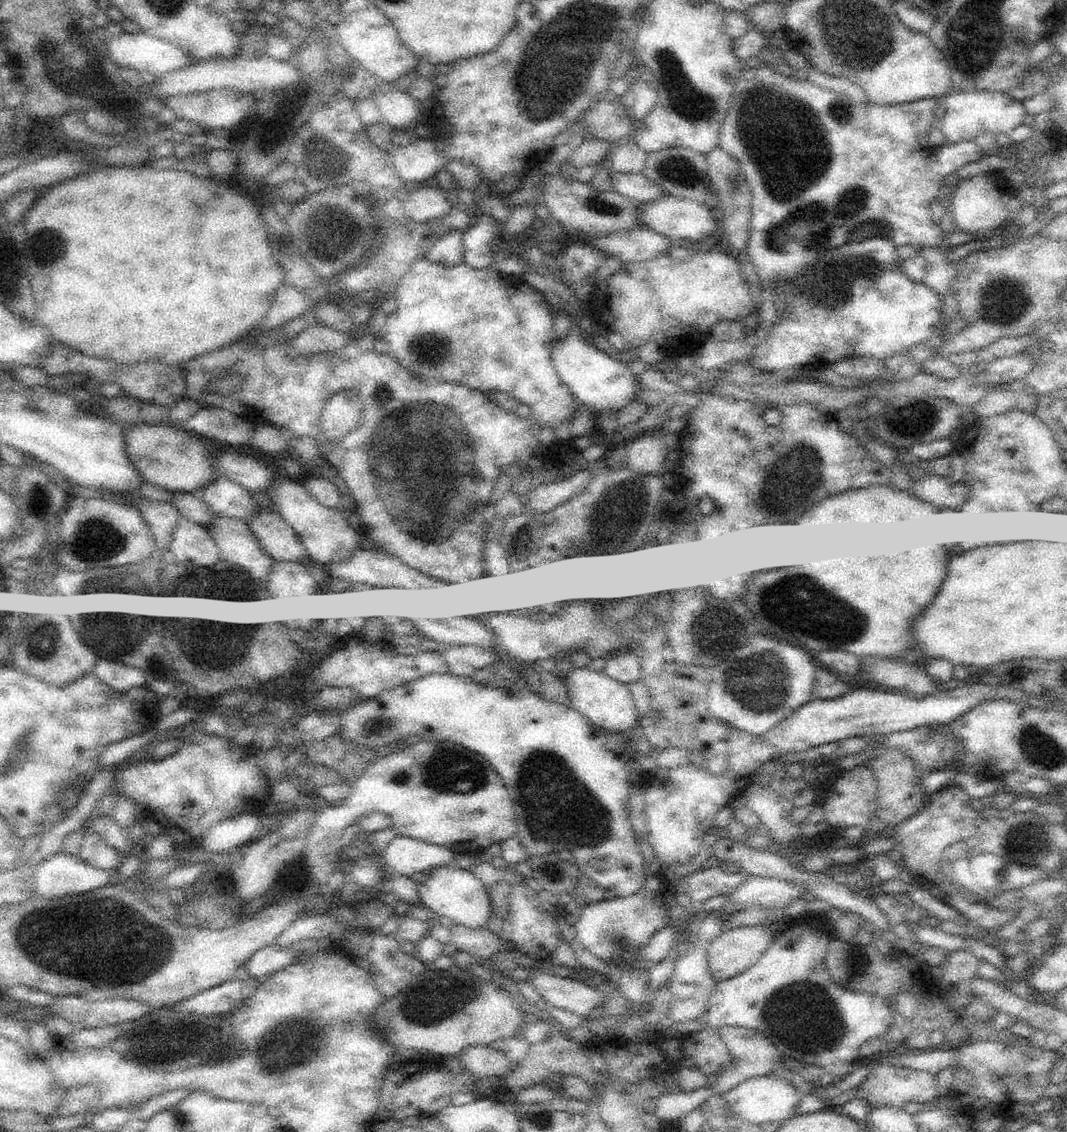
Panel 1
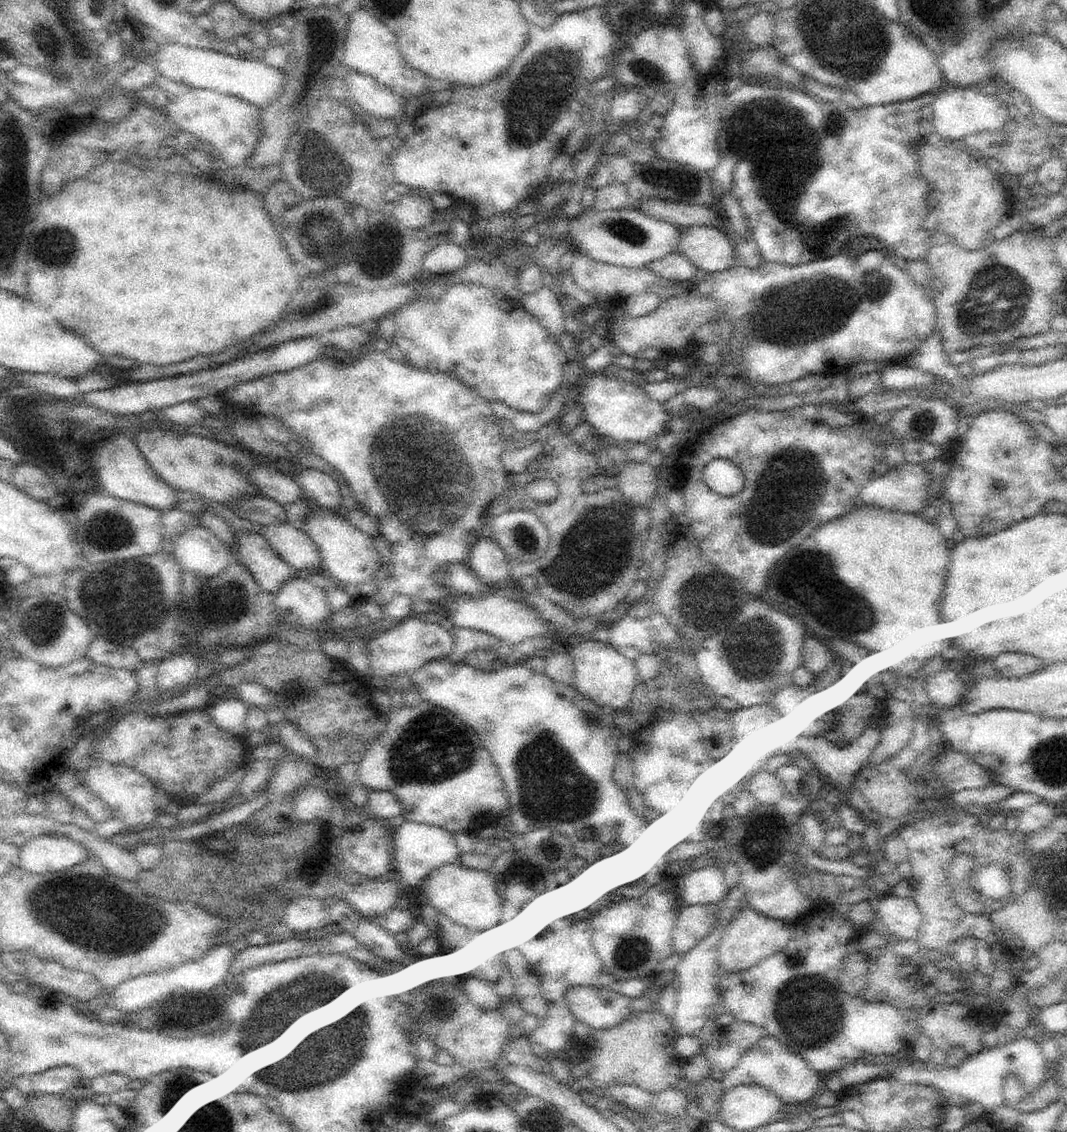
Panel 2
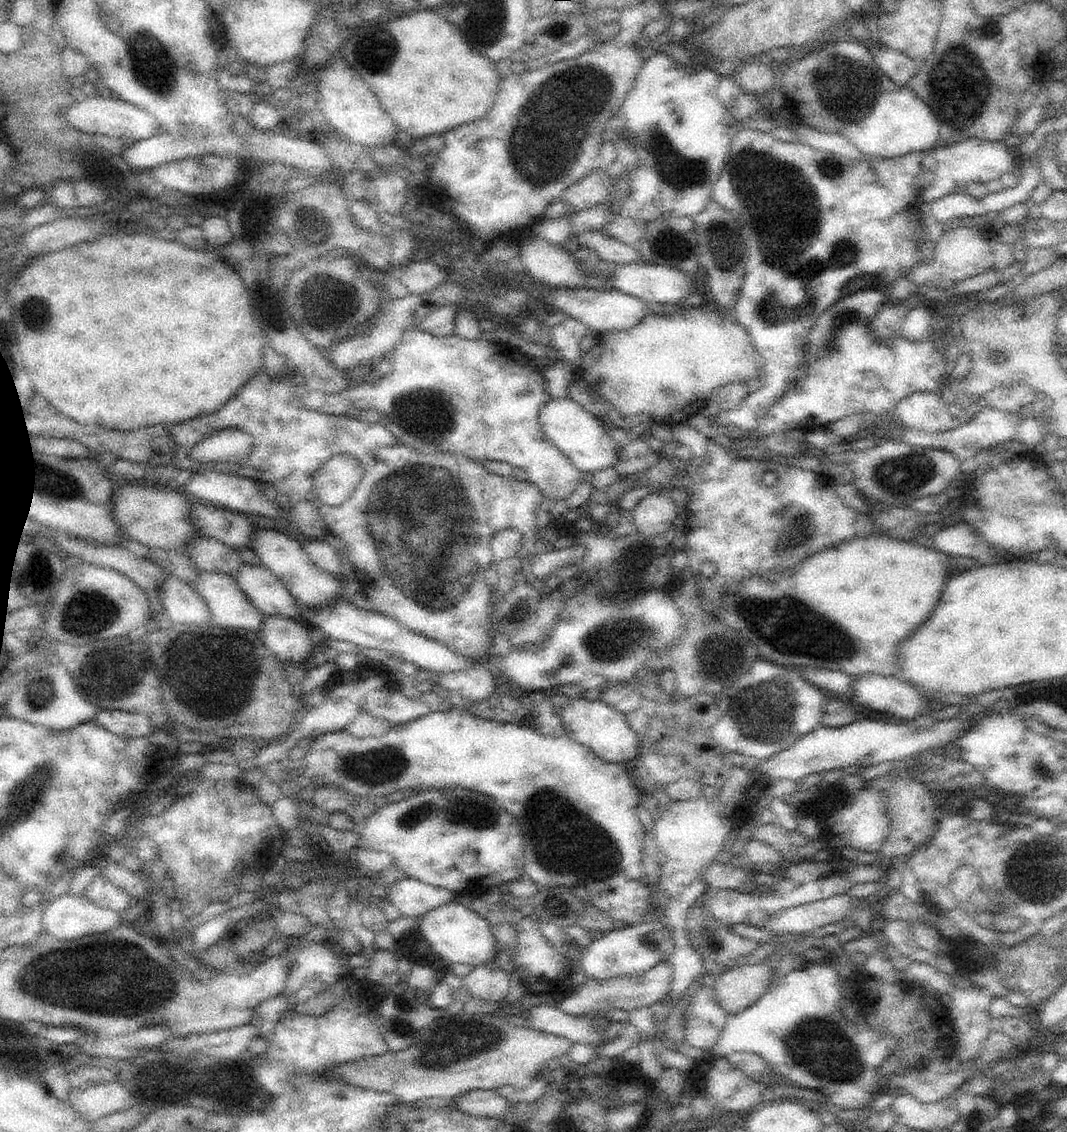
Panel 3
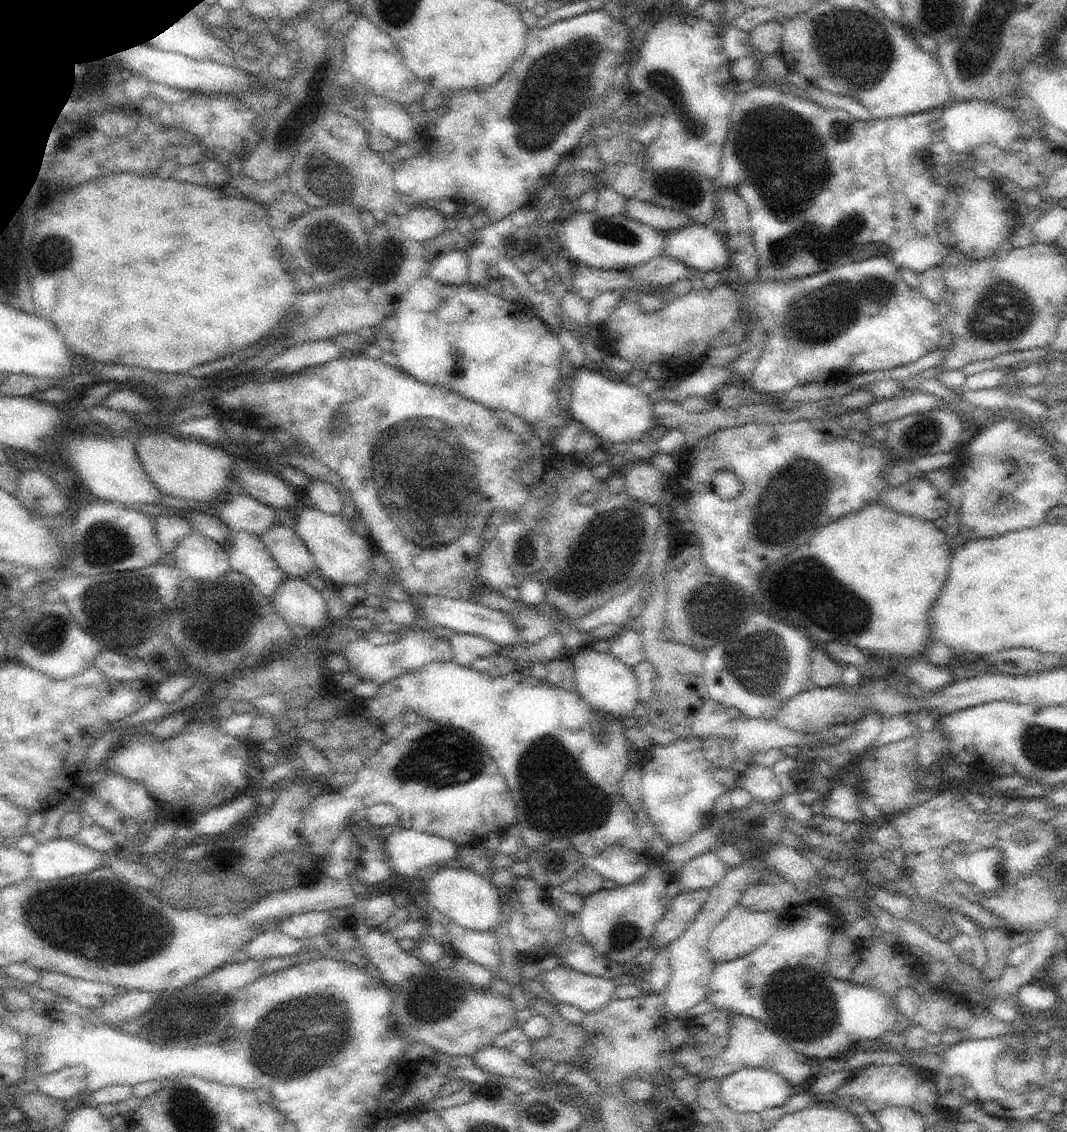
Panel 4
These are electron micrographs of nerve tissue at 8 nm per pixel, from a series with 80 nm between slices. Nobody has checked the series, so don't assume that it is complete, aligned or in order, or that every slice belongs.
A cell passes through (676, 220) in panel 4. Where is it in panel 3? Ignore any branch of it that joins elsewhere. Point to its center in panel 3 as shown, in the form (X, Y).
(614, 252)

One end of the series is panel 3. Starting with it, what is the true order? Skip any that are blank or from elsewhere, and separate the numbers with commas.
3, 1, 4, 2

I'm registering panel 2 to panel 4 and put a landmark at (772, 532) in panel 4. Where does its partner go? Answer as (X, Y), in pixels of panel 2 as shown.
(768, 525)

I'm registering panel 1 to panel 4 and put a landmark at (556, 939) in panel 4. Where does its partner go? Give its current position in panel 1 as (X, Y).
(557, 949)

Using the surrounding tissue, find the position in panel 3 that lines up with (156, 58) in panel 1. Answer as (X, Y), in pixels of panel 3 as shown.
(144, 126)

